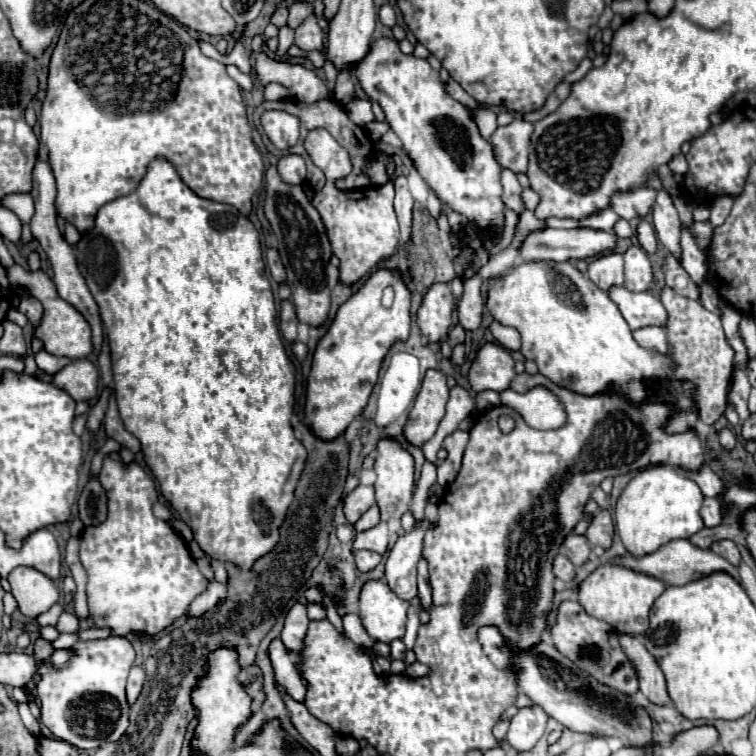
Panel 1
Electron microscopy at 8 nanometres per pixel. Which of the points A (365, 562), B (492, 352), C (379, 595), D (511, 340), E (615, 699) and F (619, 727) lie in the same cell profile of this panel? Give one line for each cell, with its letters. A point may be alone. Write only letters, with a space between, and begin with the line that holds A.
A
B
C
D
E F

